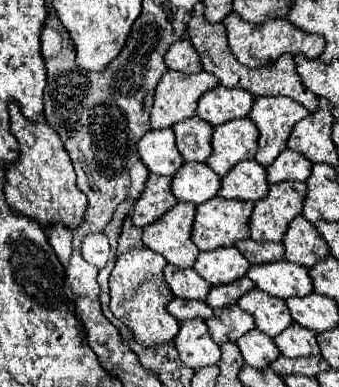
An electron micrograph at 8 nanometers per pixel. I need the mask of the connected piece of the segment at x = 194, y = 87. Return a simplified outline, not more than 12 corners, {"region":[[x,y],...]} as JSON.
{"region":[[206,70],[166,72],[156,86],[152,128],[196,116],[218,84]]}

